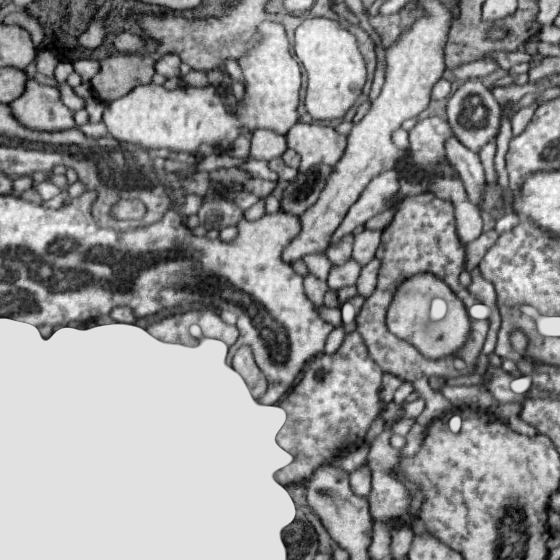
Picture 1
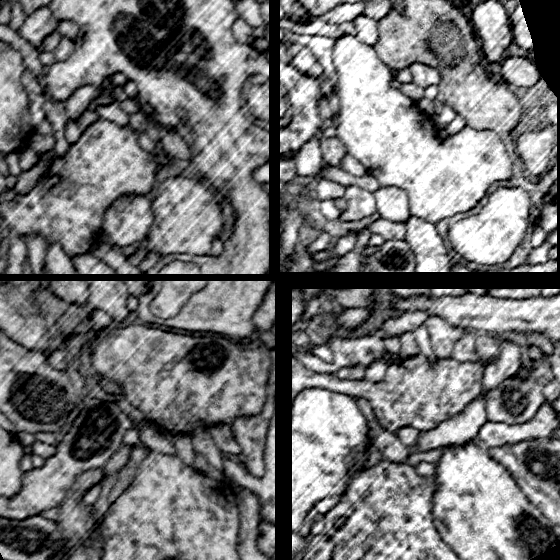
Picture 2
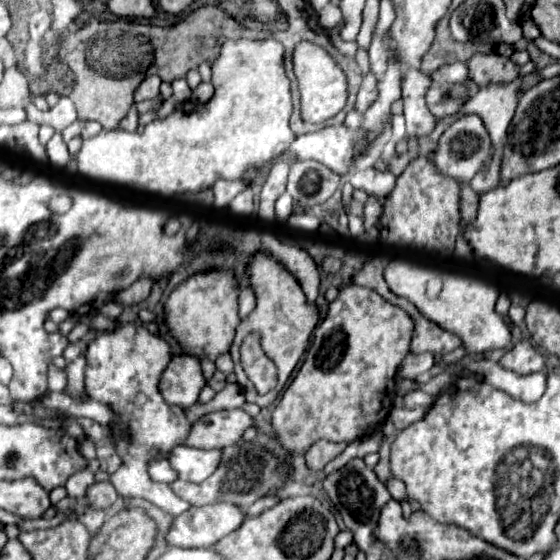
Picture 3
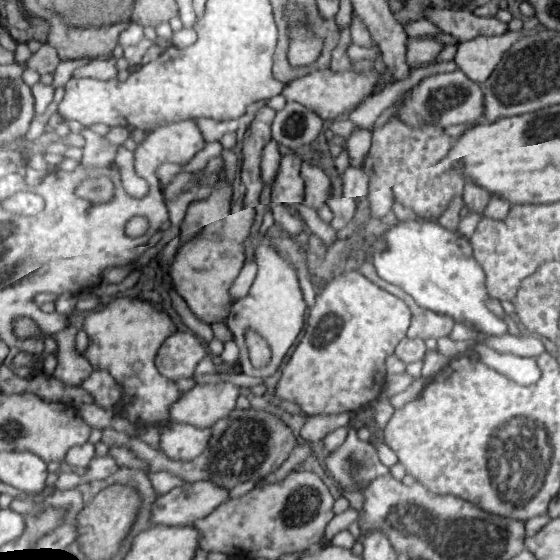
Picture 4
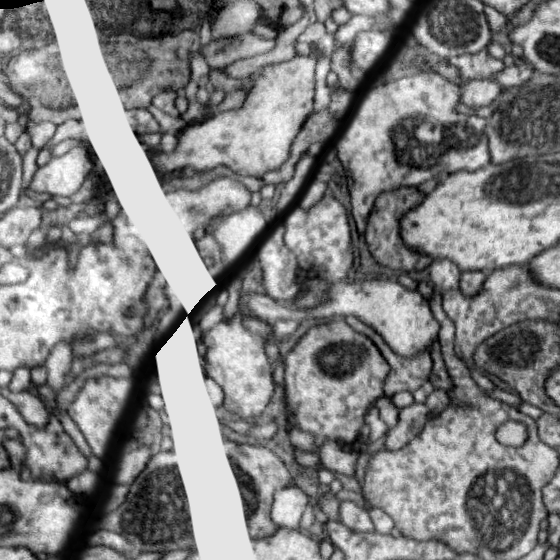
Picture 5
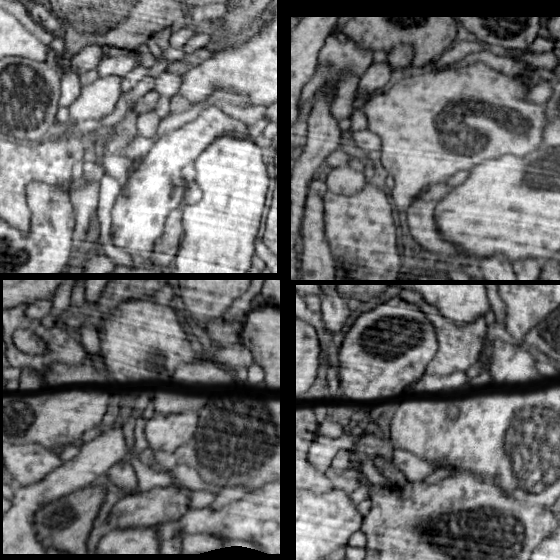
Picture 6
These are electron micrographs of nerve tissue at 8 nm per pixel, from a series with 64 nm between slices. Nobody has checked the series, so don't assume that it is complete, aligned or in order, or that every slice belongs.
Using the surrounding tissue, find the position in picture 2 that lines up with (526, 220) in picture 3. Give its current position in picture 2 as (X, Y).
(475, 489)

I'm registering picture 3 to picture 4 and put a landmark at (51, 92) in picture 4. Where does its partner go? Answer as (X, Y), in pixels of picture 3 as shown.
(66, 151)

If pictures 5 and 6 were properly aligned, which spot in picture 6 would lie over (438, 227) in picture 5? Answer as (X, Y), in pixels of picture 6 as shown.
(484, 212)

